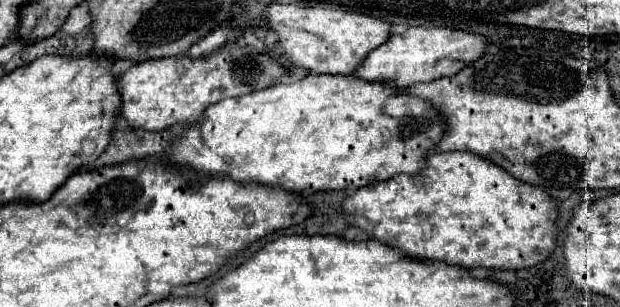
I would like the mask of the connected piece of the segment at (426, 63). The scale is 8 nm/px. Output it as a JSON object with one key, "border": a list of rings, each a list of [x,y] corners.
{"border":[[[408,27],[402,35],[392,35],[386,43],[372,49],[364,61],[360,61],[356,71],[352,71],[352,77],[404,89],[412,83],[426,83],[446,75],[450,77],[468,65],[468,61],[476,61],[484,49],[486,41],[474,33],[446,27]]]}

